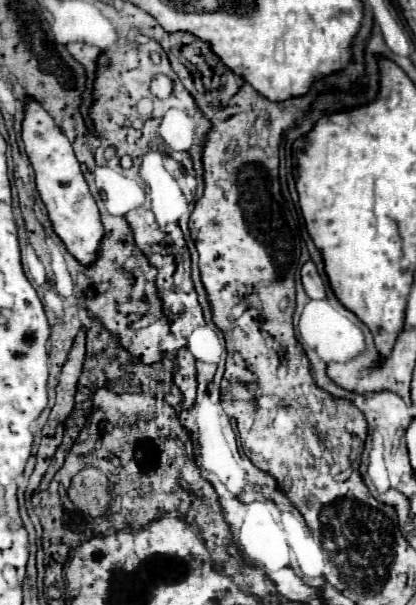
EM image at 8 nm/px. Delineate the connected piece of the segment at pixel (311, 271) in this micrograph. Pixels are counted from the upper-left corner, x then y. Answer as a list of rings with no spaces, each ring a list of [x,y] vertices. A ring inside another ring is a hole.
[[[313,261],[303,263],[303,267],[301,267],[301,283],[303,283],[305,293],[307,293],[311,299],[323,299],[323,297],[325,297],[323,279],[319,277],[319,273],[317,273]]]

